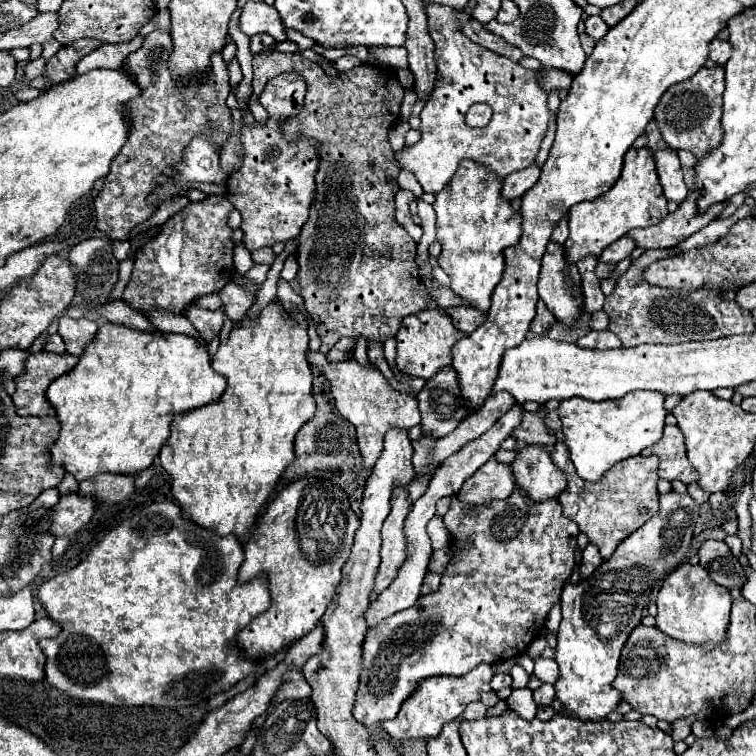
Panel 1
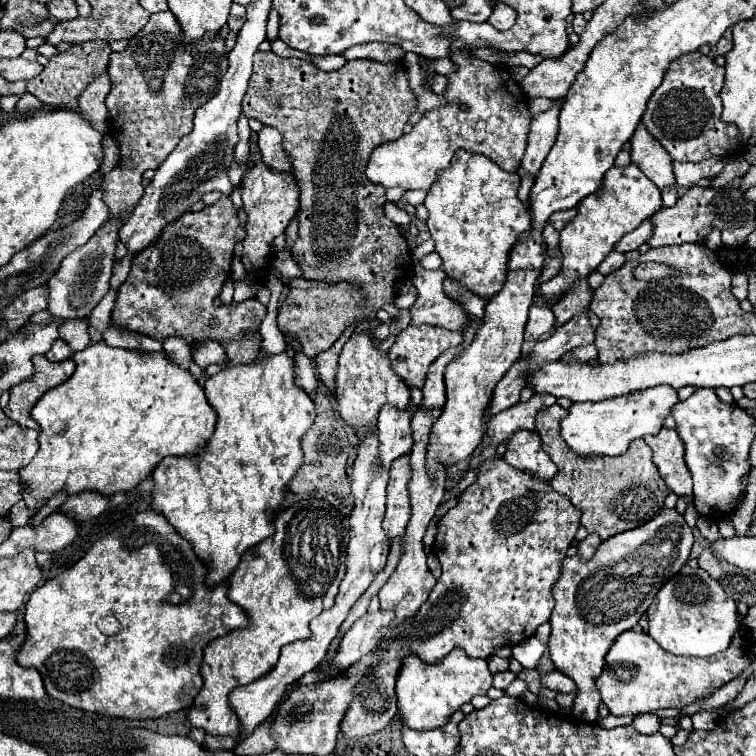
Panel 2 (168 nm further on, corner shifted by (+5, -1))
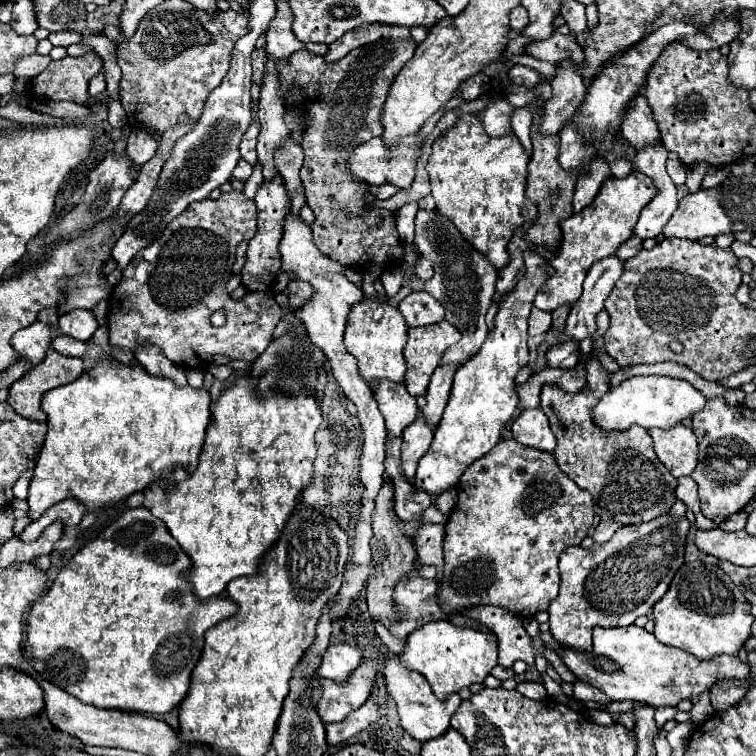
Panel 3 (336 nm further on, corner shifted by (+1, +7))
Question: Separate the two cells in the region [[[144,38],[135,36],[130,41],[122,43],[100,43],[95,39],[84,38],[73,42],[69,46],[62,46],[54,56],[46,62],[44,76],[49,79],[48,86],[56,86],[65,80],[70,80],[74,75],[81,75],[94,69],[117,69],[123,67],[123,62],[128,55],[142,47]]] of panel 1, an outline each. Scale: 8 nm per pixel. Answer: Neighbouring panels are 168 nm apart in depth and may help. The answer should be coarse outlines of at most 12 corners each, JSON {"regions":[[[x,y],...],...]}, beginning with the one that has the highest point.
{"regions":[[[135,36],[122,43],[101,43],[78,61],[77,75],[94,69],[123,67],[142,47]],[[84,38],[62,46],[46,62],[48,86],[77,75],[78,61],[100,47]]]}

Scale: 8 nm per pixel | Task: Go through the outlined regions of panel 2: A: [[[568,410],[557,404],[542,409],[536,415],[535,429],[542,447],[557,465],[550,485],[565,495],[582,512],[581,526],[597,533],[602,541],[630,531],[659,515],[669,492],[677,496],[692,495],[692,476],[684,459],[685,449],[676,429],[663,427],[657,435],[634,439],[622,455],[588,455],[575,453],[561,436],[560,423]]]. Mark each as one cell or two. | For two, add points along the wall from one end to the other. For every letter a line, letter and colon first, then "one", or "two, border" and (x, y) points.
A: two, border (644, 438), (643, 440), (651, 450), (652, 462), (670, 491)

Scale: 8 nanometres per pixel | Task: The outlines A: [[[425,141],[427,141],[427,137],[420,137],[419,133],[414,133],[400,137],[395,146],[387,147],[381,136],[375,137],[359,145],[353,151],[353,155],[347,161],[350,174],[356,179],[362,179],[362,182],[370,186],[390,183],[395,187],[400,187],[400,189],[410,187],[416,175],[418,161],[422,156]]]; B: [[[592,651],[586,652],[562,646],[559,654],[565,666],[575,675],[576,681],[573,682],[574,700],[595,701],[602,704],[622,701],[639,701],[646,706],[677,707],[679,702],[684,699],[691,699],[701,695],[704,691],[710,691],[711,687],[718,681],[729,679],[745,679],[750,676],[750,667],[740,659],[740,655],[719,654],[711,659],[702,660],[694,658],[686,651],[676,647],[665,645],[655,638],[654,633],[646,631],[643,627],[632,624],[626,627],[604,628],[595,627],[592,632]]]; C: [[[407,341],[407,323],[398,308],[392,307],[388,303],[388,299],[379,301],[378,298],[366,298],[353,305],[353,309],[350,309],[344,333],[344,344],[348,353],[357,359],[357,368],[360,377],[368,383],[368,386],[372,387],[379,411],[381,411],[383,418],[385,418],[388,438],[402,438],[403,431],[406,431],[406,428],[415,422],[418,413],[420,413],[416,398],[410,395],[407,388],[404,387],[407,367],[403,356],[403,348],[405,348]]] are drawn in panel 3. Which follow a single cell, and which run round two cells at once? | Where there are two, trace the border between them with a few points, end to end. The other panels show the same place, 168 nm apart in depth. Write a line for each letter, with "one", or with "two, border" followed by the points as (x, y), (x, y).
A: one
B: two, border (576, 679), (579, 678), (582, 681), (587, 681), (592, 686), (600, 689), (609, 702)
C: two, border (403, 384), (384, 379), (372, 387)

